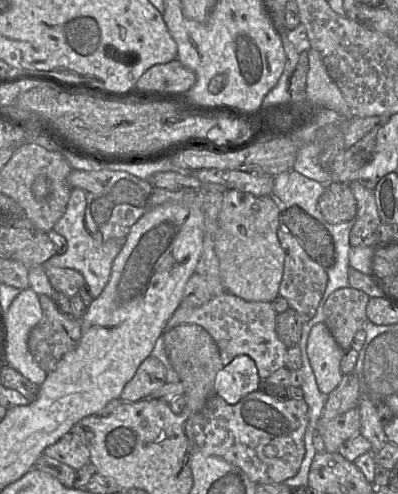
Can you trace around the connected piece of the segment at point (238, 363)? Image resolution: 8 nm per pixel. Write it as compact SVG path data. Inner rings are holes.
M239 355L225 366L215 380L215 394L234 405L251 392L260 389L261 379L255 362Z

